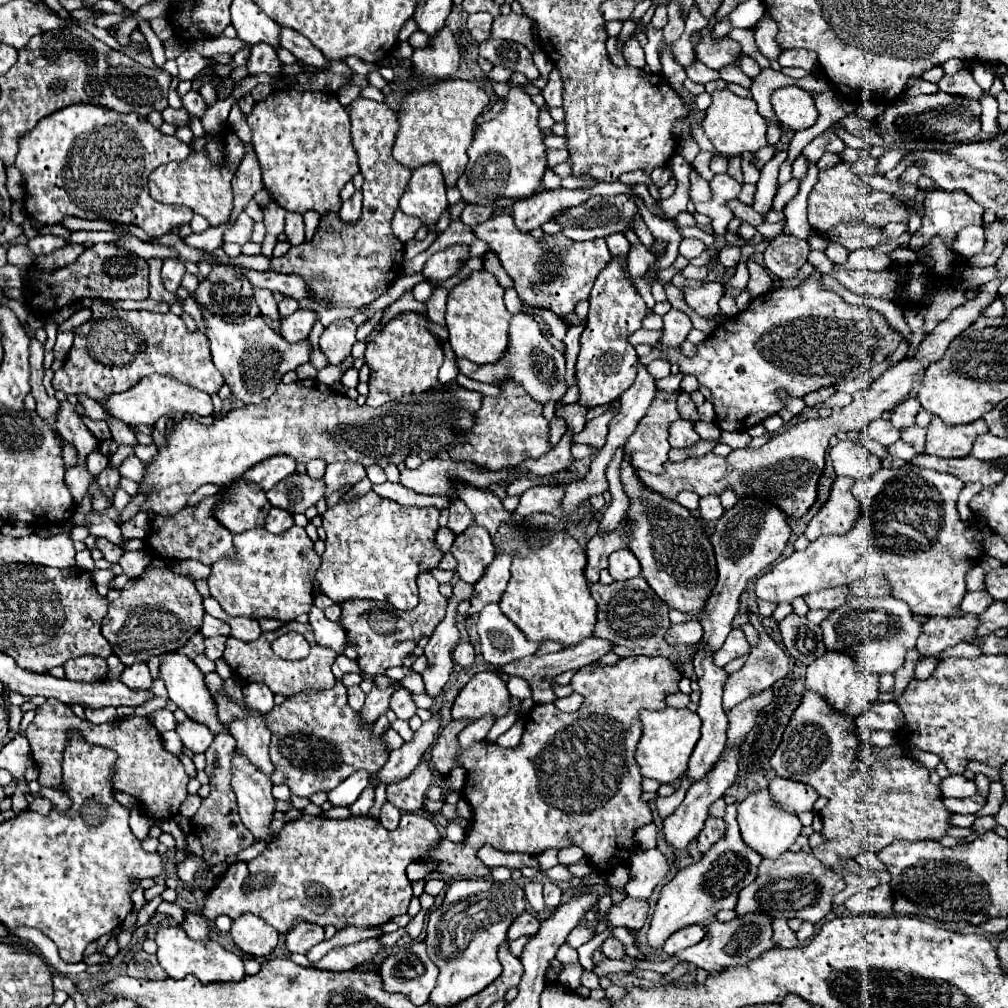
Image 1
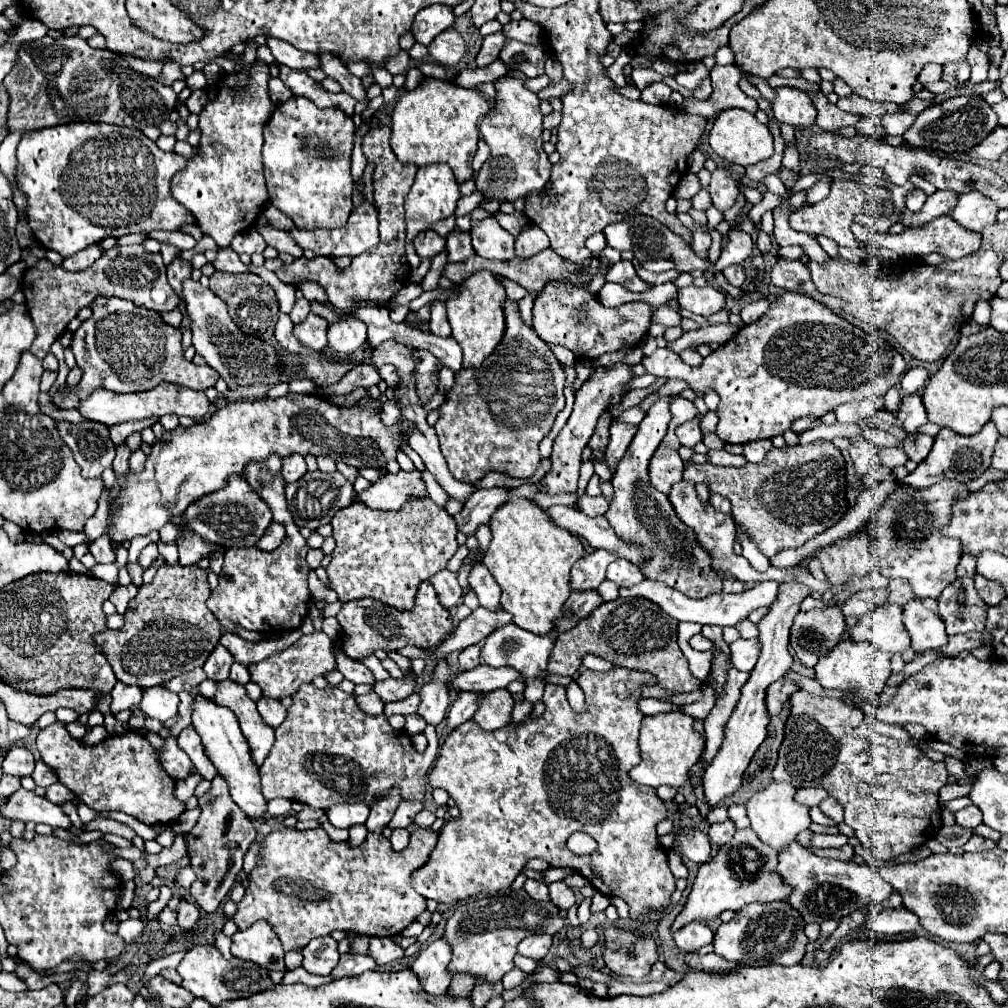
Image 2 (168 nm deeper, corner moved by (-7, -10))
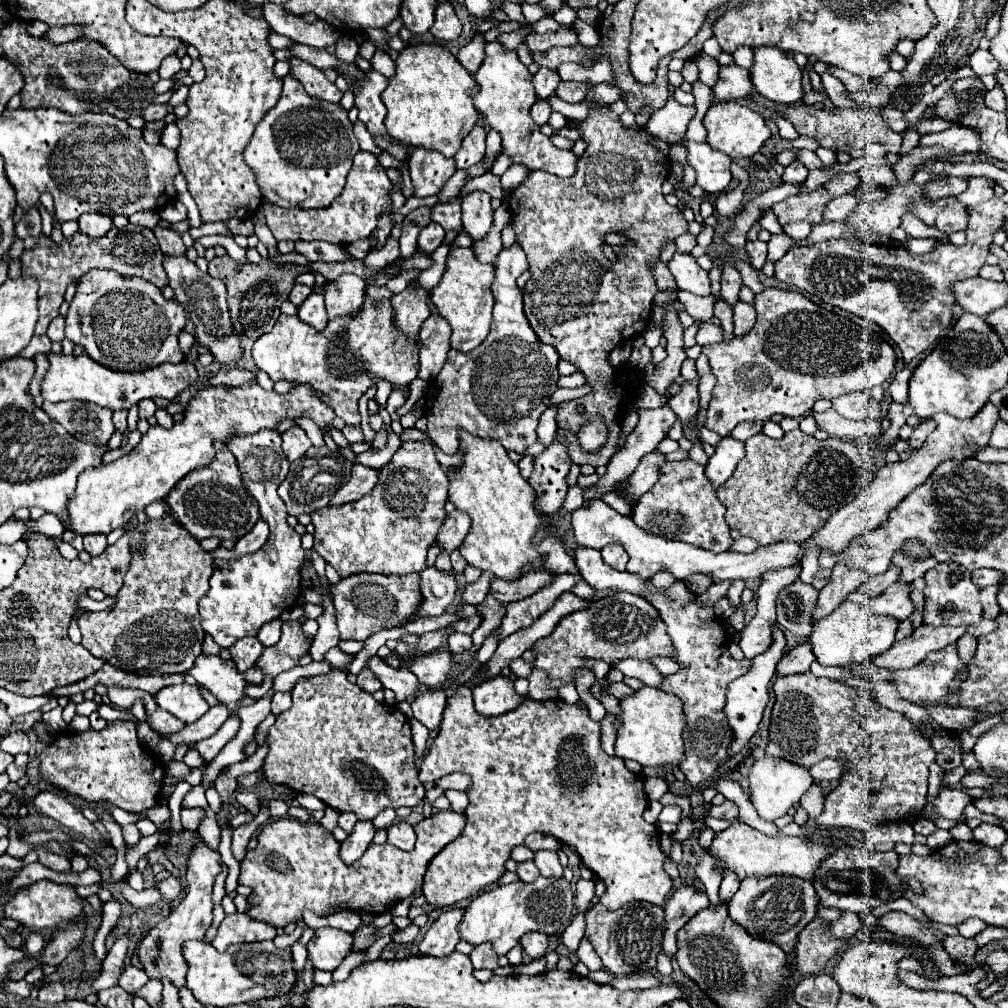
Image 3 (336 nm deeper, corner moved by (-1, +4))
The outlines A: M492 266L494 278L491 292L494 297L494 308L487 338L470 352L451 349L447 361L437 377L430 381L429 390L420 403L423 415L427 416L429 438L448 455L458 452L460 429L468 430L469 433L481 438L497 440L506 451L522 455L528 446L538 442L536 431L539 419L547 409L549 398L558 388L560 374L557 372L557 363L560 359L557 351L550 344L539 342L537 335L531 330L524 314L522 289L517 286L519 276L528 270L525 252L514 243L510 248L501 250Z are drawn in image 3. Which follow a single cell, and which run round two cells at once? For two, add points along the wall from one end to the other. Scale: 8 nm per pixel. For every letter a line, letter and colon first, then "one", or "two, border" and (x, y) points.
A: one

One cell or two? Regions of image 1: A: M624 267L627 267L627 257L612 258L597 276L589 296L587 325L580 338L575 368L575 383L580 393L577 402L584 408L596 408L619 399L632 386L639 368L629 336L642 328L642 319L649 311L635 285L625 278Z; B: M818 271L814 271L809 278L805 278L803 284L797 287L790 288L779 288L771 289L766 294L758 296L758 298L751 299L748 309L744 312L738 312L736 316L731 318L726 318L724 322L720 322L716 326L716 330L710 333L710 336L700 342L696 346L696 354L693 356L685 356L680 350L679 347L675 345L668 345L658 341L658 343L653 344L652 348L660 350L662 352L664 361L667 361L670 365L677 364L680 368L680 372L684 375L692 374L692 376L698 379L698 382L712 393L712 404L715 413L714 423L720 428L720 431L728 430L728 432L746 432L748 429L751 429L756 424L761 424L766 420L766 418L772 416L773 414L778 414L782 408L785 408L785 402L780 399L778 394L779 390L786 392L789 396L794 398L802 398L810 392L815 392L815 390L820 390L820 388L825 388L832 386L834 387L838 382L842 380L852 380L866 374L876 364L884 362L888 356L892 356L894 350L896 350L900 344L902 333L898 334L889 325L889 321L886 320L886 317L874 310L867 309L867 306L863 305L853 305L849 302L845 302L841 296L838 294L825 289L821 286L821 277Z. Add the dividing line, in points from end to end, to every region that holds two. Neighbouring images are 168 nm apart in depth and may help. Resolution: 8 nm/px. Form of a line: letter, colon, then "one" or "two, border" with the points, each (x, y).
A: one
B: one

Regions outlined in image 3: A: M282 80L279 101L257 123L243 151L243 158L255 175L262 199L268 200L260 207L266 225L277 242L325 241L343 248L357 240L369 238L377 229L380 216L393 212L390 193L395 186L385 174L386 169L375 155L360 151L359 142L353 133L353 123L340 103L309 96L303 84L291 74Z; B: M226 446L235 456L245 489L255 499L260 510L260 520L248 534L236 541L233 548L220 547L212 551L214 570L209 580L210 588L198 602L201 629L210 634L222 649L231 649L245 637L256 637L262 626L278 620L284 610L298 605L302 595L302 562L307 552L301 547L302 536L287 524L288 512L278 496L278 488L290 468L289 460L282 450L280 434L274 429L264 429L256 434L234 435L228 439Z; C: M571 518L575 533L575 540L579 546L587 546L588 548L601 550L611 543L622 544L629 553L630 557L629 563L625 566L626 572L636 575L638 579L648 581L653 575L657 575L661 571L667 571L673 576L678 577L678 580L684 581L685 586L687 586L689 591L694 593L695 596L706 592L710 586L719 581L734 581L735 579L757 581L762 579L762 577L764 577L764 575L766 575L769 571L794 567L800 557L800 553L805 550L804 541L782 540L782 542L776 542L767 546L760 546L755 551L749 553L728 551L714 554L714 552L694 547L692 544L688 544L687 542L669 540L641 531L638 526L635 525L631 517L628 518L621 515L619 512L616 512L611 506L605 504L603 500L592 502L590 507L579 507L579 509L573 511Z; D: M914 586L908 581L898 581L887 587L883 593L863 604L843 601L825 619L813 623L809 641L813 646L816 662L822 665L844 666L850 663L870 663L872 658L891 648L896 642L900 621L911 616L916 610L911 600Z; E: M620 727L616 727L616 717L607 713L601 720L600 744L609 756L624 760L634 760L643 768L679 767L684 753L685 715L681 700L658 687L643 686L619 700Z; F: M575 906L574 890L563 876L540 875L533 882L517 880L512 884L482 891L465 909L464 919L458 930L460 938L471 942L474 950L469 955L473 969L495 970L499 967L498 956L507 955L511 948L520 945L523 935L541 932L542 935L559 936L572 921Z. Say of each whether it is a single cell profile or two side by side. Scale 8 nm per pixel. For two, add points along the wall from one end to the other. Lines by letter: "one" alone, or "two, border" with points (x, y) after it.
A: two, border (360, 151), (352, 158), (341, 191), (326, 207), (286, 208), (268, 203)
B: two, border (260, 520), (268, 526), (268, 535), (259, 549), (234, 559), (214, 559)
C: two, border (683, 580), (689, 575), (699, 572), (710, 576), (715, 582)
D: two, border (867, 602), (867, 606), (872, 611), (892, 615), (899, 621)
E: two, border (617, 728), (616, 740), (613, 746), (616, 756)
F: two, border (474, 946), (488, 941), (498, 955)

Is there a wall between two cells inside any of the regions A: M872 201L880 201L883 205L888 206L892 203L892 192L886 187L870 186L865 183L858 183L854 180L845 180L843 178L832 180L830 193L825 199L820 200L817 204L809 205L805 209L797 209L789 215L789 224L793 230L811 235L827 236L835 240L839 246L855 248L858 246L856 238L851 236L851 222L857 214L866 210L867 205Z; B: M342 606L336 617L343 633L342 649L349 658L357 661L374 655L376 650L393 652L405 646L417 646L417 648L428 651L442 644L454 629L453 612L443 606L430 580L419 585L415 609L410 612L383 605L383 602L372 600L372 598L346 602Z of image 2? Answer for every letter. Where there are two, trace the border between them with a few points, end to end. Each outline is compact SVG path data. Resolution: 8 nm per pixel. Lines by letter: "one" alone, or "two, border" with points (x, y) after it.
A: one
B: one

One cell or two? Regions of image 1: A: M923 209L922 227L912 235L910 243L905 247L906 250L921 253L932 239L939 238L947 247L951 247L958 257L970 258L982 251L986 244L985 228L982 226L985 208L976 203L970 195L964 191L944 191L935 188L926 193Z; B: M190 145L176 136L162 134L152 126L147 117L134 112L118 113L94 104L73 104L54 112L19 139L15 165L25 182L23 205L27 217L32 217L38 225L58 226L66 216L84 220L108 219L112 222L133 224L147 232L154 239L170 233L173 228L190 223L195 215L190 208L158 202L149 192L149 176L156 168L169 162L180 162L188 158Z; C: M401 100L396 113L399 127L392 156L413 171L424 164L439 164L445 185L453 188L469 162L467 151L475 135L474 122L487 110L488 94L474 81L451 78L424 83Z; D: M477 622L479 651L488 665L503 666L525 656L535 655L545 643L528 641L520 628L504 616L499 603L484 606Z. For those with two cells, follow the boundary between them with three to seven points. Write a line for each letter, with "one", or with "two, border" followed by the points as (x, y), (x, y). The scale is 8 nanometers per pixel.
A: two, border (981, 225), (971, 224), (962, 227), (955, 235), (951, 246)
B: one
C: one
D: one

